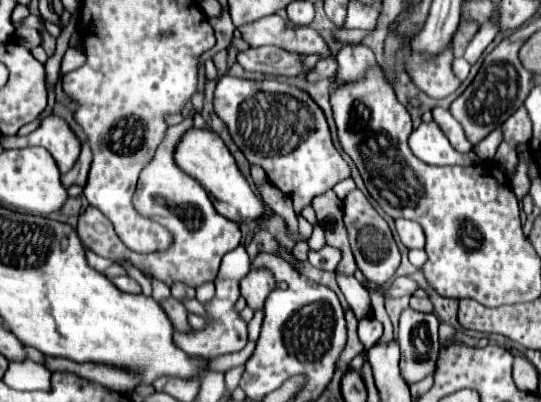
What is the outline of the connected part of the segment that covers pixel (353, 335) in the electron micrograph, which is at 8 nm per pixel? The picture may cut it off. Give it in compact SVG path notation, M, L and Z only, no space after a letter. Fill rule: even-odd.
M353 316L347 318L347 330L349 330L349 340L347 340L347 346L345 346L343 354L341 354L339 366L349 364L349 362L351 362L357 354L361 354L361 350L363 350L361 342L359 342L359 338L357 338L357 324L353 322Z

